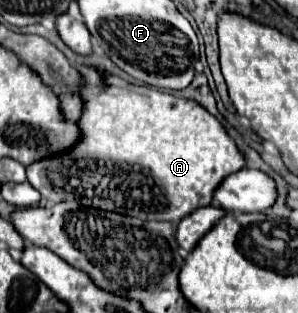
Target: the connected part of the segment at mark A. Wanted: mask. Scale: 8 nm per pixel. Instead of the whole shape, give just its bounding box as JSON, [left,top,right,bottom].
[27,67,245,223]

